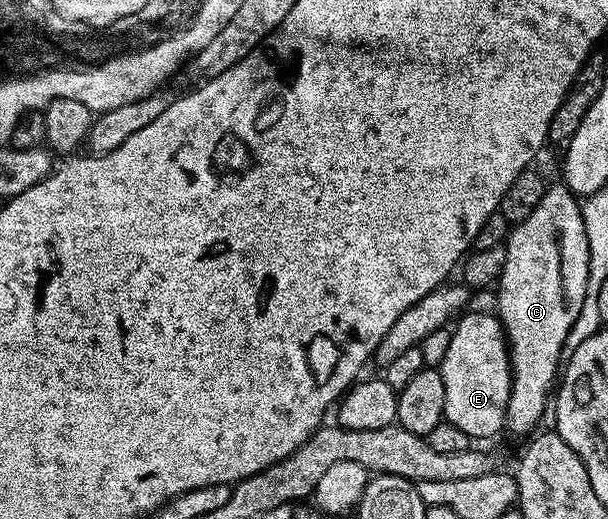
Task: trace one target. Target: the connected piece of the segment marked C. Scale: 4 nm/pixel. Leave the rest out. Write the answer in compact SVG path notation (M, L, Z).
M564 185L550 186L531 215L510 230L504 248L507 253L507 265L503 265L501 278L495 284L495 315L500 326L505 328L505 338L509 345L507 358L509 368L513 370L511 397L505 417L508 430L513 430L517 435L528 436L534 430L532 427L544 417L545 406L548 403L550 406L551 392L558 382L559 368L566 354L565 342L571 333L571 325L575 325L583 309L583 297L587 297L589 242L578 196Z

